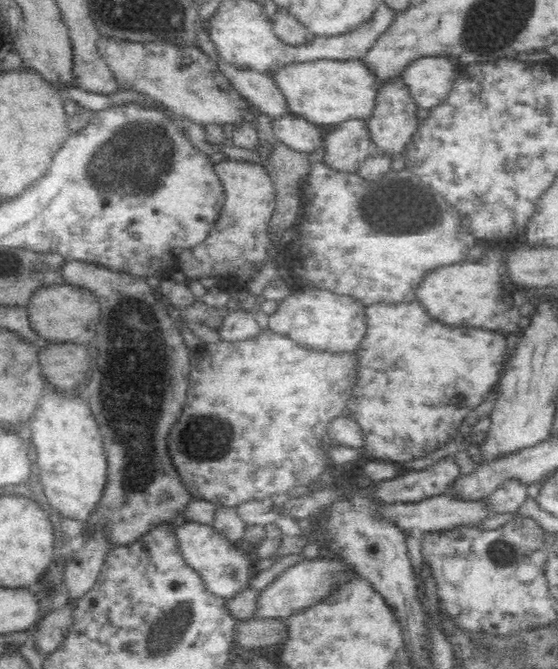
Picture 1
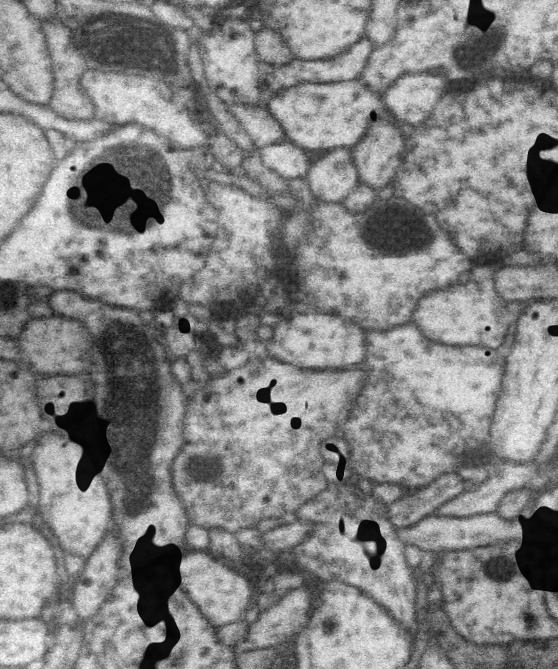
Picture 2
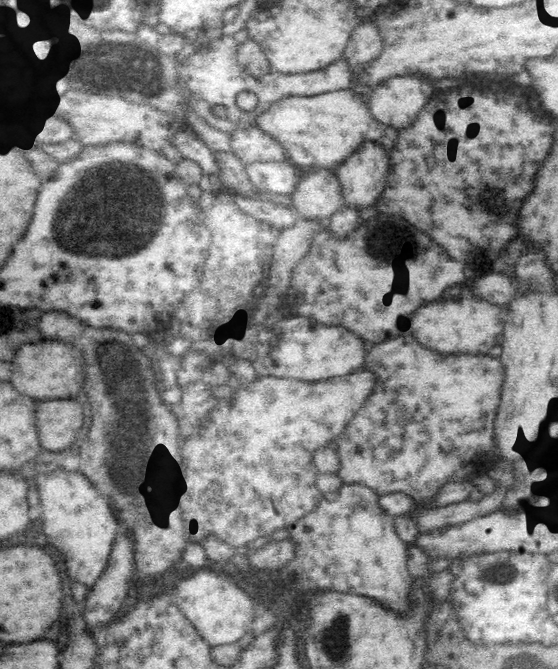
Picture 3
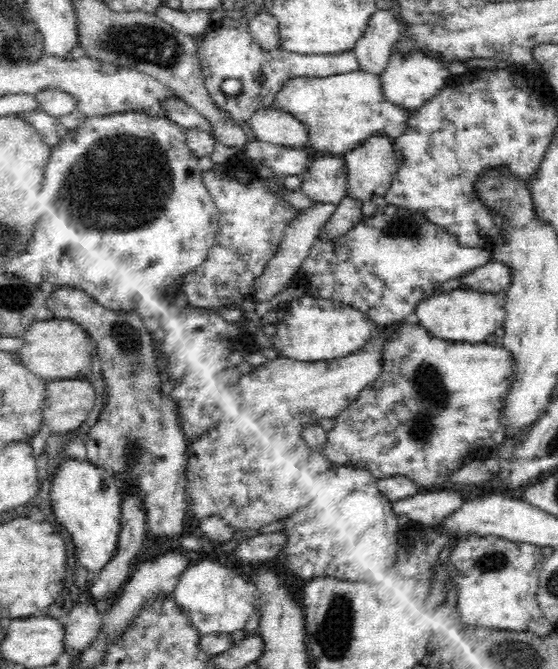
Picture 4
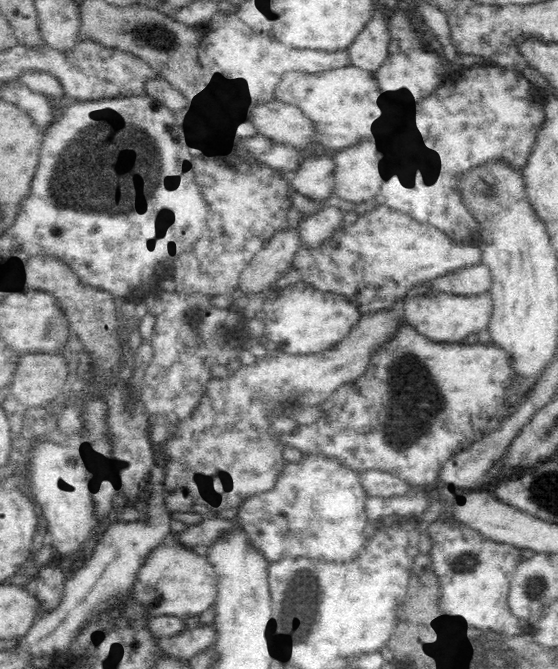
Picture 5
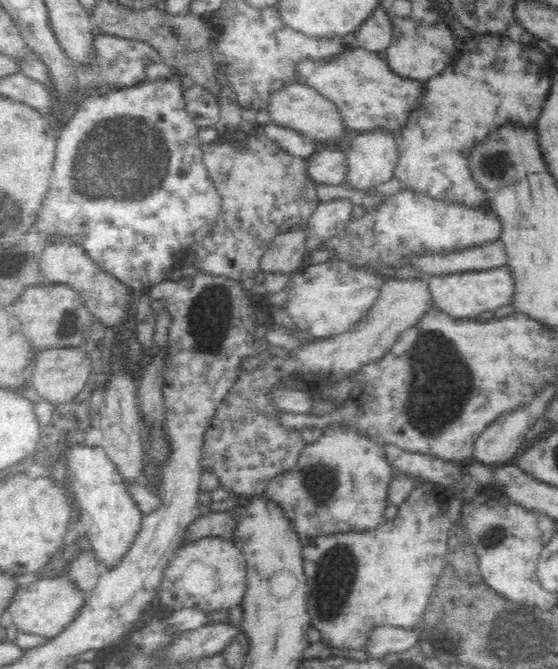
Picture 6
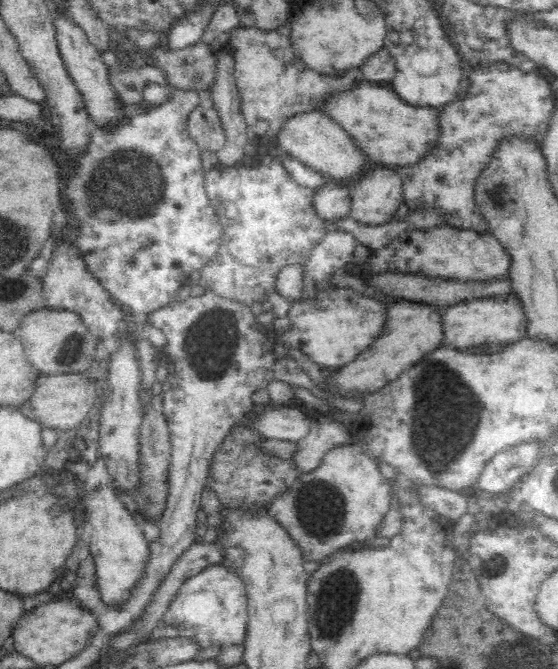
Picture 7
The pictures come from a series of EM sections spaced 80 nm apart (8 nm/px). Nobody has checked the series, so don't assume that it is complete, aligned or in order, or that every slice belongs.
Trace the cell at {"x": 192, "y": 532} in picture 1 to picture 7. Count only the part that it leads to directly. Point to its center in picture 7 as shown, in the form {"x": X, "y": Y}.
{"x": 211, "y": 607}

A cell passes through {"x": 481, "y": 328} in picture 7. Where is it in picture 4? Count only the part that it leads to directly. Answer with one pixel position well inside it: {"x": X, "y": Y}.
{"x": 464, "y": 315}

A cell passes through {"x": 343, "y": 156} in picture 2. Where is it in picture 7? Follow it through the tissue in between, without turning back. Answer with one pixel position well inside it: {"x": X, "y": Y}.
{"x": 333, "y": 202}

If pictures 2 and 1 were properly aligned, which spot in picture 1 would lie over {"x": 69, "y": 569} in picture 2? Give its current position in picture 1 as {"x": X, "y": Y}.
{"x": 69, "y": 537}

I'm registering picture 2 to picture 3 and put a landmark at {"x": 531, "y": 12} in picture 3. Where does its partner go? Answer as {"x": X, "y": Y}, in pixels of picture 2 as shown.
{"x": 551, "y": 7}

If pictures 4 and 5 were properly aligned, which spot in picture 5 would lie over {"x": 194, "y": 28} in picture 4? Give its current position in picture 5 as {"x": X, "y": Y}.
{"x": 189, "y": 17}

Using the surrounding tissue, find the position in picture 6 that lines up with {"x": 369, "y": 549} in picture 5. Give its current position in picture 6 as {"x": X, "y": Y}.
{"x": 398, "y": 529}

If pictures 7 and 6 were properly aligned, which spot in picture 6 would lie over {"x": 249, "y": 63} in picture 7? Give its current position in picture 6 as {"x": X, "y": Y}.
{"x": 244, "y": 35}

